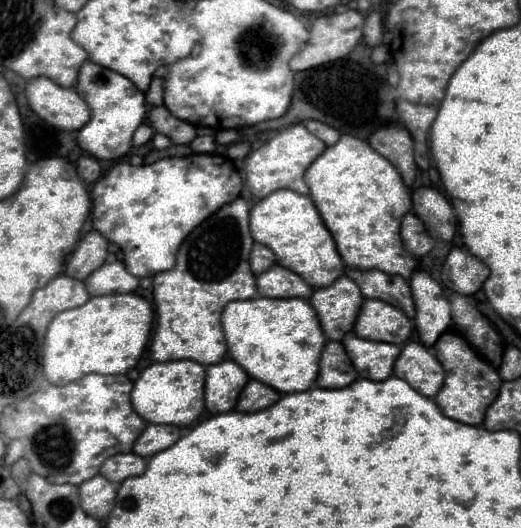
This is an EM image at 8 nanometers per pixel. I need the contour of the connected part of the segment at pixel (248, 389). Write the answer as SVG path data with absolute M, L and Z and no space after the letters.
M250 380L248 386L244 386L244 394L240 394L240 402L236 404L236 410L256 412L256 410L272 406L272 402L276 402L278 398L280 398L280 394L276 390L272 390L270 386L262 384L258 380Z

